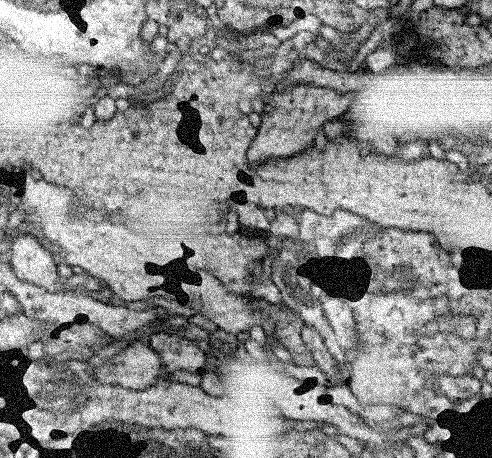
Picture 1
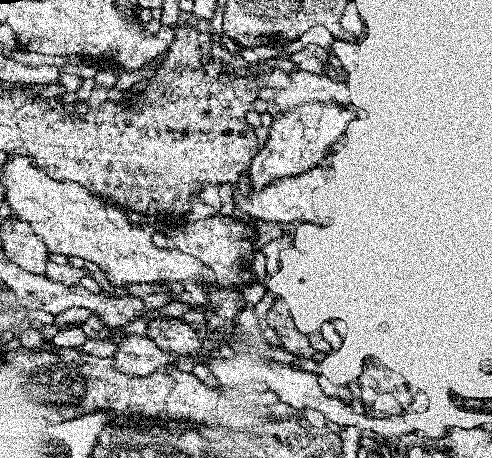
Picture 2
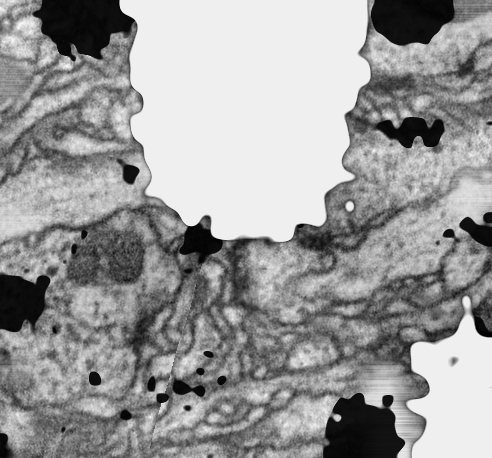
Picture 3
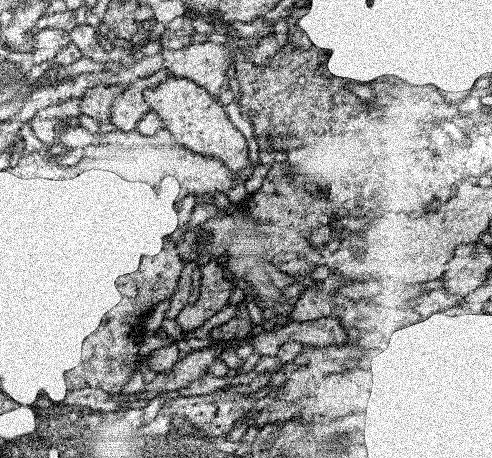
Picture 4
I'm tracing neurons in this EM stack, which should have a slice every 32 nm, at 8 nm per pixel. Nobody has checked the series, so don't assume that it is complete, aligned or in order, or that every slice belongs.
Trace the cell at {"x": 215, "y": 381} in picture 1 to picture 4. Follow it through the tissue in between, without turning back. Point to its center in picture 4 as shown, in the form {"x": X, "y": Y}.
{"x": 288, "y": 352}

